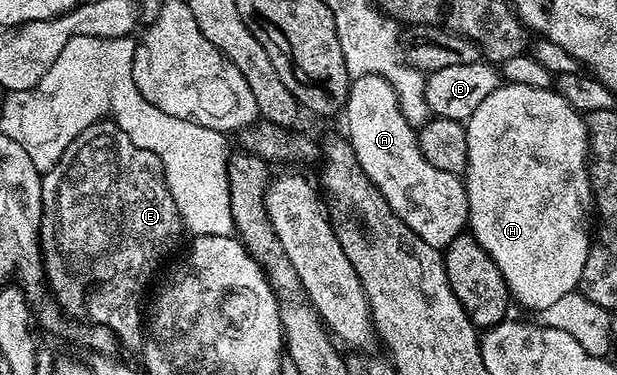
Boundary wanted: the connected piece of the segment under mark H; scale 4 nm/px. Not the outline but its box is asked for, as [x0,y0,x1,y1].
[463,82,595,313]

